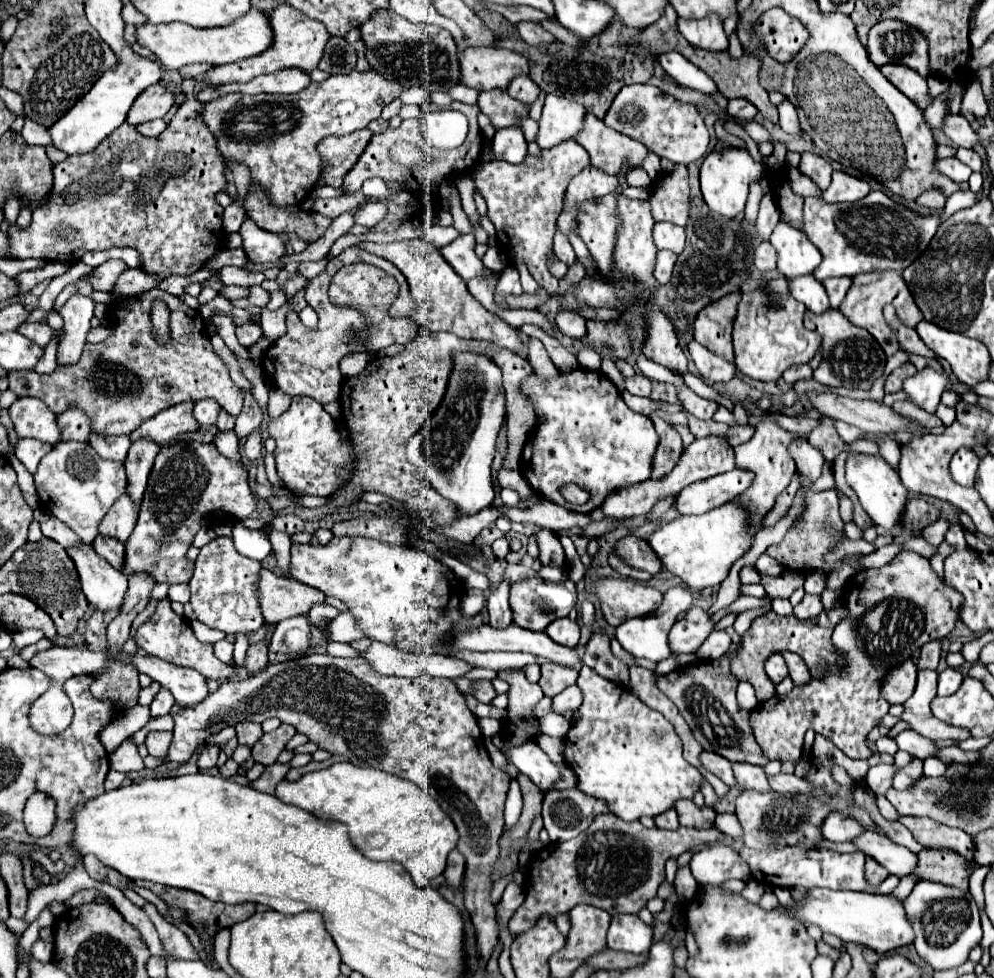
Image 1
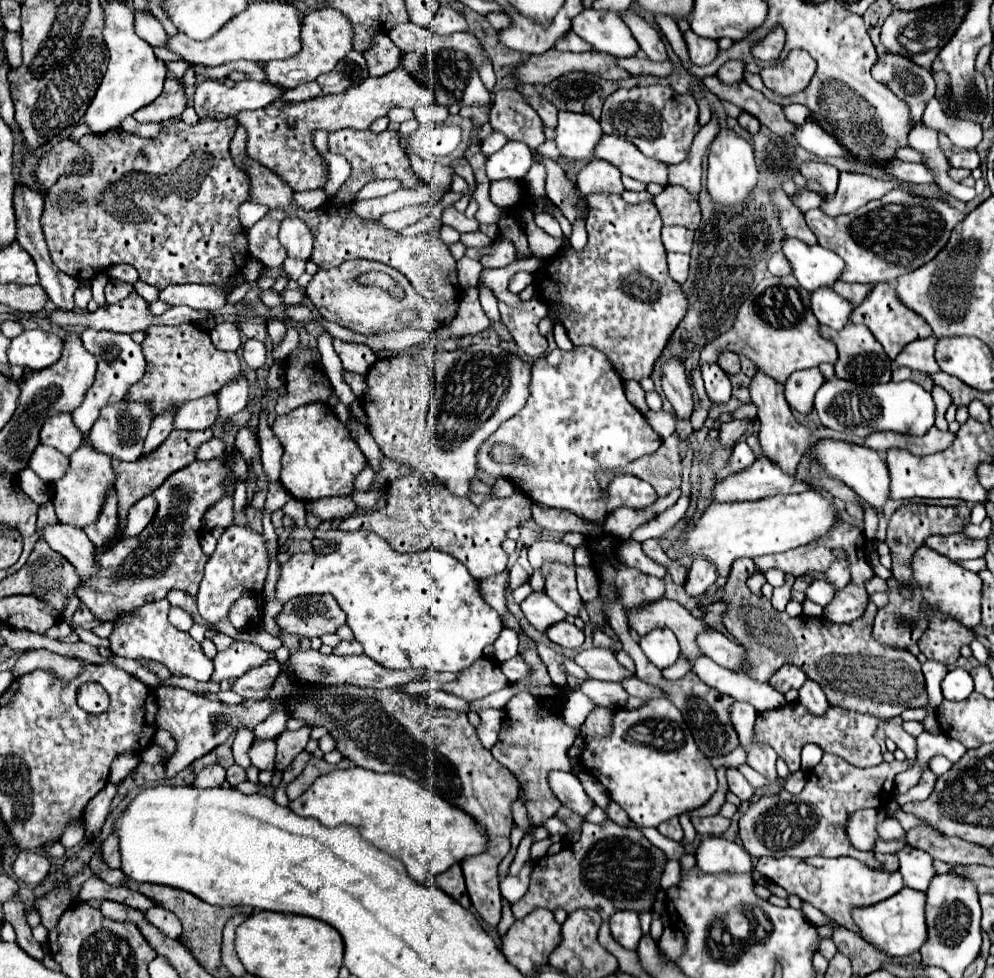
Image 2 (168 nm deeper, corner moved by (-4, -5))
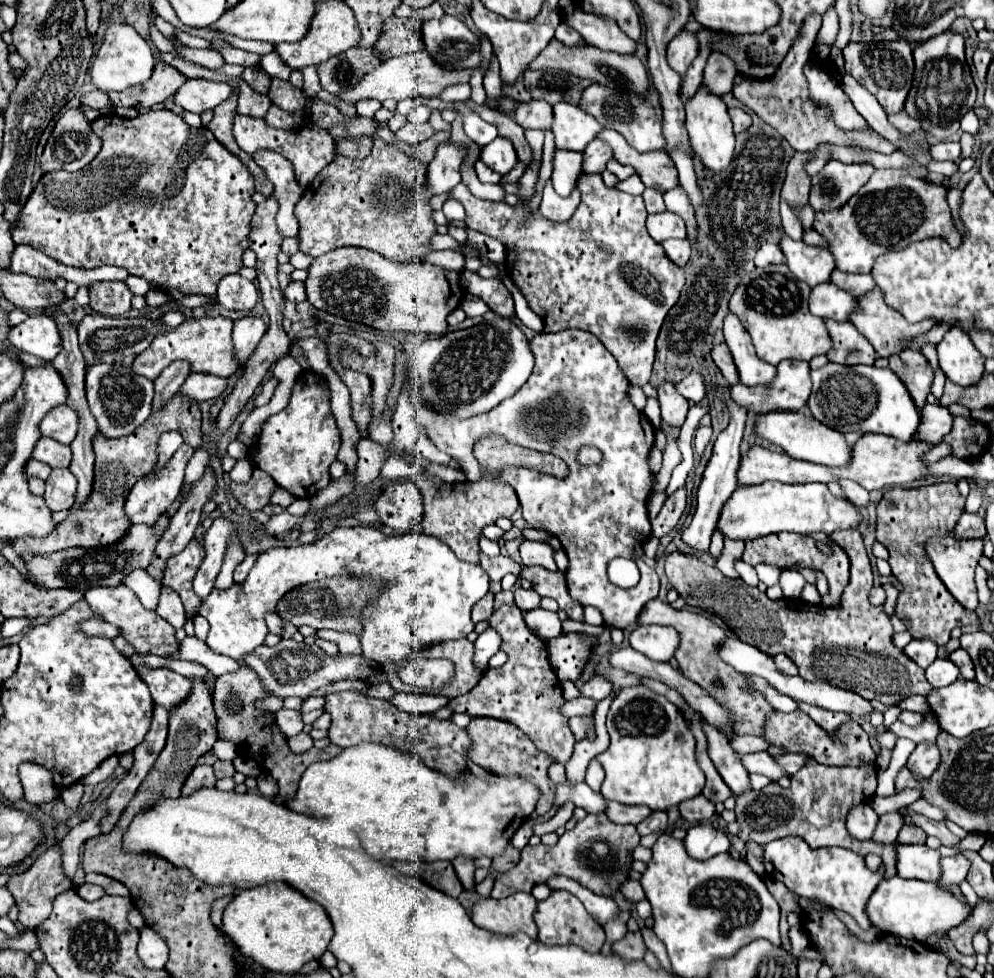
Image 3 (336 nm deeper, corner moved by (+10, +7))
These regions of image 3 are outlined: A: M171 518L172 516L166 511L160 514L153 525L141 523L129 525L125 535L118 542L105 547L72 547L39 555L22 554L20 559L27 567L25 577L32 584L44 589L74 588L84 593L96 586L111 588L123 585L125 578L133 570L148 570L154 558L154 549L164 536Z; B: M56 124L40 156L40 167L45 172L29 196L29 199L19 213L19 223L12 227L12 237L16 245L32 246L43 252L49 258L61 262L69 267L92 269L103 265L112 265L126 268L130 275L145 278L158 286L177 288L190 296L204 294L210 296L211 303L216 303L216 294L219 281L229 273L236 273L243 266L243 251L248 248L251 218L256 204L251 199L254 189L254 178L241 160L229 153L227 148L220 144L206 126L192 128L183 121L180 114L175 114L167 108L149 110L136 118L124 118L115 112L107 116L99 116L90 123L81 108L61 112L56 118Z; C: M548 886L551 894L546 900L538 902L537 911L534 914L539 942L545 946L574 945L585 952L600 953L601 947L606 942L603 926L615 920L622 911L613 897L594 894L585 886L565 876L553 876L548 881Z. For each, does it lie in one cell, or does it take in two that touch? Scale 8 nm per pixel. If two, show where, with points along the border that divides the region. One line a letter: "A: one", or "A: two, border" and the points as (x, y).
A: one
B: two, border (90, 123), (89, 127), (100, 140), (100, 150), (94, 158), (75, 171), (45, 173)
C: two, border (551, 891), (553, 889), (564, 889), (572, 893), (602, 927)

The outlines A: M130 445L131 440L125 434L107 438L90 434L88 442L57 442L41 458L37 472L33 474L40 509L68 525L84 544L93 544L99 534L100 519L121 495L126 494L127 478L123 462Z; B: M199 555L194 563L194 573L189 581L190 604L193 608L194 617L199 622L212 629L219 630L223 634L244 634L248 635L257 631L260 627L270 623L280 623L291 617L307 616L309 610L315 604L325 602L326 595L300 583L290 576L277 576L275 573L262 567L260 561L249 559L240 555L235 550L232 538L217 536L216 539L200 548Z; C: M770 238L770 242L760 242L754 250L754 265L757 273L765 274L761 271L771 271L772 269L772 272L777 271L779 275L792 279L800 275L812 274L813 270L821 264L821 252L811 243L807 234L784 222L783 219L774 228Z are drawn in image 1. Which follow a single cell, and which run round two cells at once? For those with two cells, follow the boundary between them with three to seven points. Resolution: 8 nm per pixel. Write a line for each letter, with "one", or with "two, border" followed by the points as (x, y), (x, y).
A: two, border (88, 441), (90, 446), (103, 458), (122, 462)
B: two, border (262, 567), (257, 572), (255, 590), (265, 622)
C: two, border (770, 242), (775, 252), (776, 270)

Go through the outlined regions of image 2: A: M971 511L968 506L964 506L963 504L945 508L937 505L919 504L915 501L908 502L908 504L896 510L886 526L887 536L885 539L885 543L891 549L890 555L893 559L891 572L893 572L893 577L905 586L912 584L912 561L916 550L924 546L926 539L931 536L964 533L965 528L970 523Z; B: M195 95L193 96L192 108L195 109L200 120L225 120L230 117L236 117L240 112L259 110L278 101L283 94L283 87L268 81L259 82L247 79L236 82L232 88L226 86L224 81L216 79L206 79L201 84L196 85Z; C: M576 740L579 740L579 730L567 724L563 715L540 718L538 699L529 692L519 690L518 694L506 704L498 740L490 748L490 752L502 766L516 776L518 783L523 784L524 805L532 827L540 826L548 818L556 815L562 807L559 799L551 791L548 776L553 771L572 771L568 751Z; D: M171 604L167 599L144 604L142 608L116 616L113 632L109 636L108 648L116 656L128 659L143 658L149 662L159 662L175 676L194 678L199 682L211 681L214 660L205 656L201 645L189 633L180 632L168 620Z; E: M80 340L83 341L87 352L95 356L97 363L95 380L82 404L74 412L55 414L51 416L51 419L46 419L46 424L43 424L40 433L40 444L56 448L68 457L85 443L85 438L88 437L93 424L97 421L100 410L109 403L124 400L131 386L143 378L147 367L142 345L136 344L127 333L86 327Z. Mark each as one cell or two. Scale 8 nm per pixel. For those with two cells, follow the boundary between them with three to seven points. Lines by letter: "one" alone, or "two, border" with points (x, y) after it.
A: one
B: one
C: one
D: one
E: two, border (72, 413), (72, 422), (84, 438)

